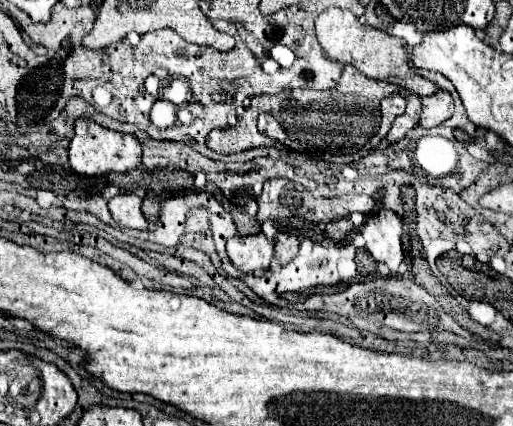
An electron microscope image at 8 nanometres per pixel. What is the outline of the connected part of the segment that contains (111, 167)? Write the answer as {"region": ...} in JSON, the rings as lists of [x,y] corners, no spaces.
{"region":[[[80,117],[74,129],[76,135],[70,141],[70,165],[78,175],[96,177],[96,175],[108,175],[112,171],[124,173],[142,165],[142,147],[134,135],[124,135],[118,131],[104,129],[102,125],[86,117]]]}

